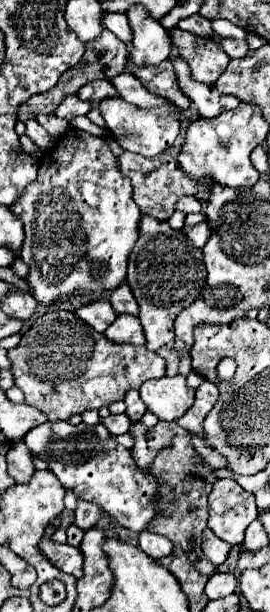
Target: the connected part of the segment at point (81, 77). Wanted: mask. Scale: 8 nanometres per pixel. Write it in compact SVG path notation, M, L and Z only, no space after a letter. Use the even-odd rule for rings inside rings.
M102 31L102 35L98 39L94 39L92 43L86 43L86 61L82 59L76 67L72 67L72 71L66 71L60 81L56 83L54 89L46 91L46 93L38 93L38 95L32 95L32 99L28 99L26 103L20 105L20 111L18 111L18 119L26 121L26 119L32 119L38 113L54 113L56 107L72 93L78 93L80 87L84 87L86 83L94 81L94 79L112 79L120 73L126 73L126 63L128 63L128 47L116 39L116 35L112 35L110 31Z

